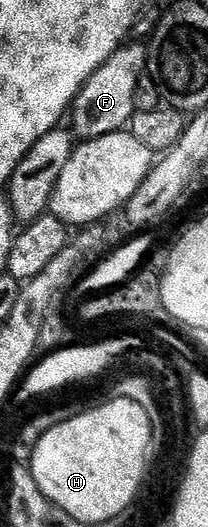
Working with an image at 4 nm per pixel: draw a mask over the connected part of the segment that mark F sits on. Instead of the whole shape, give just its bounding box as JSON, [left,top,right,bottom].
[71,43,147,141]

